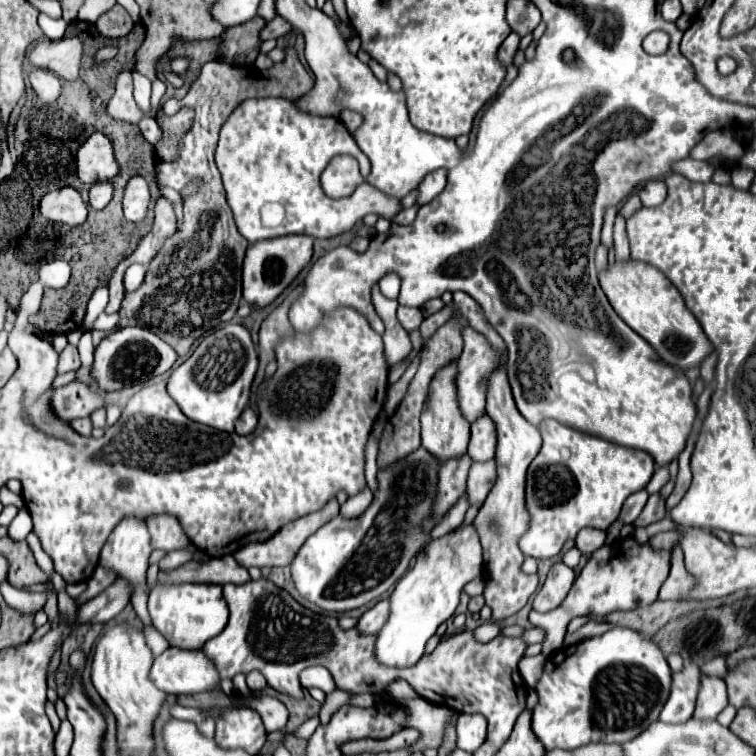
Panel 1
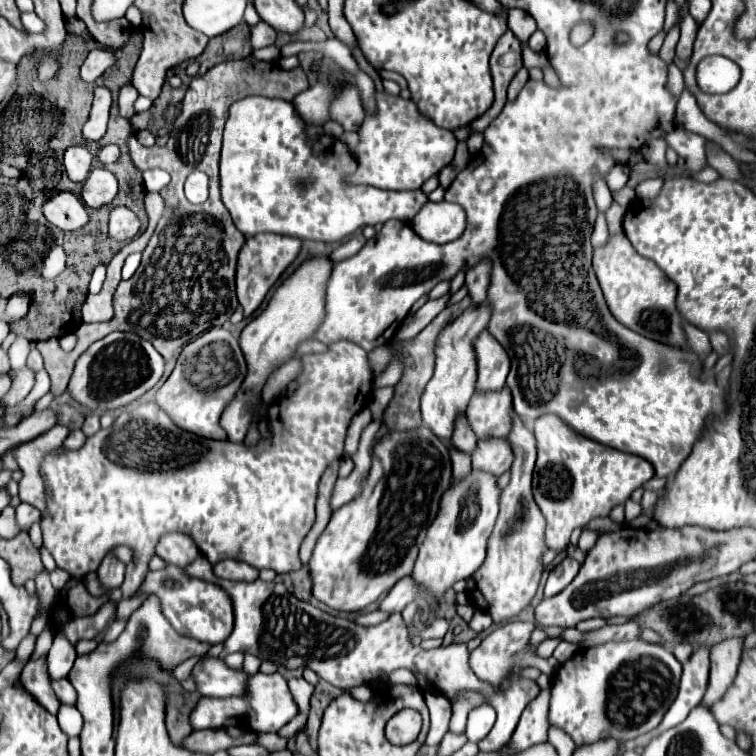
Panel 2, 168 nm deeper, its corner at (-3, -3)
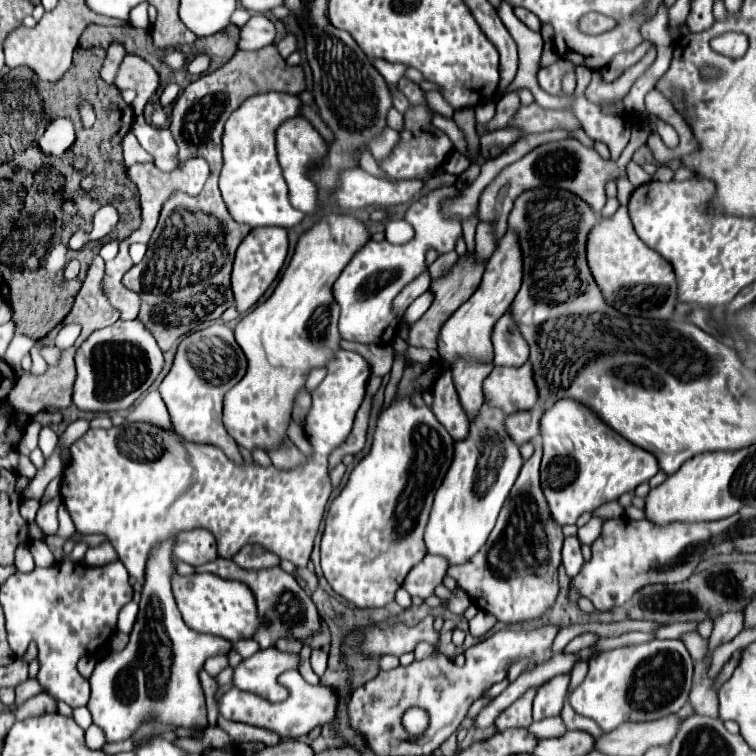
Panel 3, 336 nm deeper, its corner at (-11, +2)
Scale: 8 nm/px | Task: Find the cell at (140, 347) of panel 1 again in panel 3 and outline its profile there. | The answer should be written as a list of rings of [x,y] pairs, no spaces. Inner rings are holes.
[[[118,319],[114,325],[94,331],[76,351],[78,379],[74,383],[74,403],[78,409],[94,413],[128,409],[154,383],[162,367],[164,357],[152,333],[138,319]]]

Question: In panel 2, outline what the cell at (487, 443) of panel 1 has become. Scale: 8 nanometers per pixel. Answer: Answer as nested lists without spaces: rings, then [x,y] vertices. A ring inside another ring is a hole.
[[[502,388],[500,392],[494,394],[474,392],[466,410],[466,418],[478,440],[506,438],[512,426],[510,390]]]

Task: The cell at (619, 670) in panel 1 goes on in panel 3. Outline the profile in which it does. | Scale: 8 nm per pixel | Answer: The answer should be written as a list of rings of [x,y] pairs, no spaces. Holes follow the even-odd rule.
[[[654,639],[642,645],[628,645],[604,651],[590,661],[586,679],[570,695],[570,705],[578,715],[594,719],[602,727],[602,731],[612,731],[624,721],[654,721],[678,713],[684,707],[692,687],[692,669],[694,661],[680,639]]]

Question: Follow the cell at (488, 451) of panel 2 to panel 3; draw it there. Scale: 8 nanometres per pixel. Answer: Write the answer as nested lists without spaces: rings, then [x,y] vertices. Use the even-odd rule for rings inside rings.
[[[540,405],[528,409],[528,411],[520,411],[520,413],[512,413],[506,419],[506,429],[510,433],[510,437],[522,445],[526,441],[532,441],[538,435],[538,427],[540,427],[540,417],[542,417],[542,409]]]

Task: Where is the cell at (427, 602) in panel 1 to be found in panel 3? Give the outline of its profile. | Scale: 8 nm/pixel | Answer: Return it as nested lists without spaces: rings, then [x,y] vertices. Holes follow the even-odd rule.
[[[484,399],[480,417],[470,423],[468,437],[454,443],[454,461],[434,495],[424,541],[428,553],[444,555],[450,565],[460,565],[480,551],[522,467],[518,445],[504,433],[504,421],[506,413],[492,409]]]

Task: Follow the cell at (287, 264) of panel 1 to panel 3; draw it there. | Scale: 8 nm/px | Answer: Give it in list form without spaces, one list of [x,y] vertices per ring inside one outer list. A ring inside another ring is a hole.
[[[256,227],[248,233],[248,237],[244,237],[244,241],[236,251],[232,267],[232,293],[238,313],[246,313],[250,307],[256,305],[256,301],[278,277],[278,271],[282,269],[286,255],[288,255],[288,233],[284,227]]]

